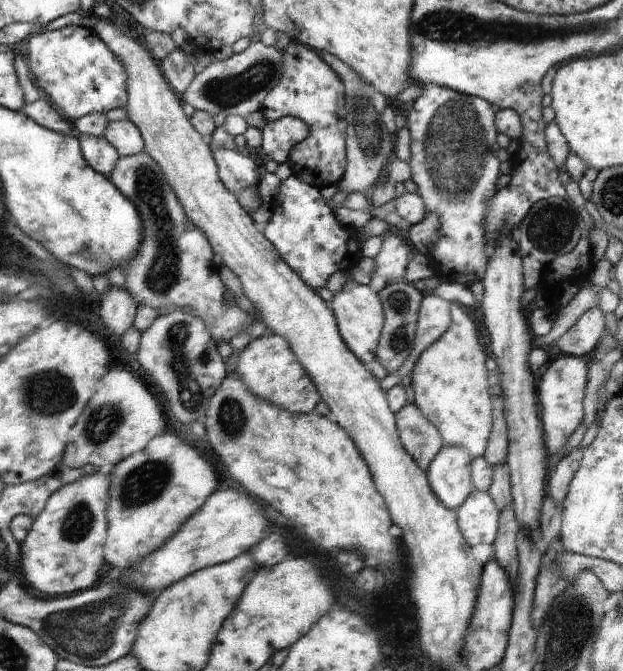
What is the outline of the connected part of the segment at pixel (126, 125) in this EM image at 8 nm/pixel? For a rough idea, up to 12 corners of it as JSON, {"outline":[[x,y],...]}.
{"outline":[[128,117],[109,121],[103,137],[121,157],[144,148]]}

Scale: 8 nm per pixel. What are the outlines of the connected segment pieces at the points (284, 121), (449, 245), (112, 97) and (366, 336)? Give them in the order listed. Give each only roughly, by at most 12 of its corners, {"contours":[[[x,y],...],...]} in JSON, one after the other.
{"contours":[[[299,118],[268,121],[261,132],[262,152],[279,165],[308,136]],[[423,85],[411,179],[438,214],[430,266],[466,288],[489,259],[492,105]],[[93,28],[30,34],[37,88],[72,122],[126,109],[123,62]],[[351,279],[332,298],[340,336],[362,363],[377,357],[378,293]]]}

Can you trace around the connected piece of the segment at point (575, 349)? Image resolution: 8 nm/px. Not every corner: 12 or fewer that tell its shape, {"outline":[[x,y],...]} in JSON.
{"outline":[[598,306],[588,308],[556,348],[573,357],[593,355],[607,329]]}

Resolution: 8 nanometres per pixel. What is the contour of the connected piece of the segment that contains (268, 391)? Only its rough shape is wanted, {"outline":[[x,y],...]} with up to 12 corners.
{"outline":[[286,338],[252,339],[234,375],[292,414],[321,396]]}

